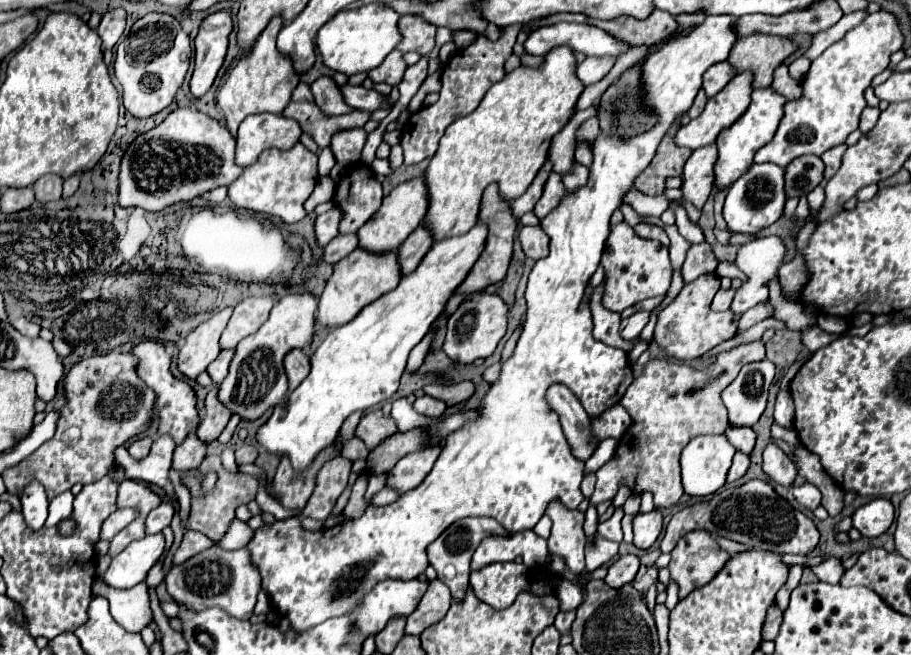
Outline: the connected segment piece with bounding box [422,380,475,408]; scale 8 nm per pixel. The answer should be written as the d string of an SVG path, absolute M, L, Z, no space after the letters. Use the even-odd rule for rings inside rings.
M465 380L461 383L450 385L450 387L430 384L424 386L422 389L425 394L442 399L447 404L447 408L449 408L468 399L473 394L474 388L475 385L472 381Z

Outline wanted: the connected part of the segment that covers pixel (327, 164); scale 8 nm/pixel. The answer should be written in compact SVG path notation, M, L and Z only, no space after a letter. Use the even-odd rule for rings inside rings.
M321 148L319 150L319 176L327 176L331 172L331 168L335 166L335 156L331 152L331 148Z

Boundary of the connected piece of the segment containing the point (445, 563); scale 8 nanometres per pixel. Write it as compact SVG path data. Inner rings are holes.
M487 516L463 518L463 520L455 522L455 524L451 524L435 542L431 542L427 546L429 562L437 570L437 578L451 588L451 596L455 598L456 602L459 602L465 596L465 588L469 584L471 556L473 556L475 548L479 546L481 538L485 538L485 534L505 534L505 530L503 530L503 526L495 518L487 518Z

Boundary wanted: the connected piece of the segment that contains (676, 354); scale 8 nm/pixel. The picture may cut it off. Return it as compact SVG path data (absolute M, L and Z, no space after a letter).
M701 274L691 284L685 284L679 296L659 312L657 326L655 326L655 342L661 350L665 350L669 358L675 358L681 362L693 360L709 352L723 340L729 340L735 336L739 318L733 312L717 314L717 312L711 312L709 308L717 290L719 290L719 278L715 274Z

